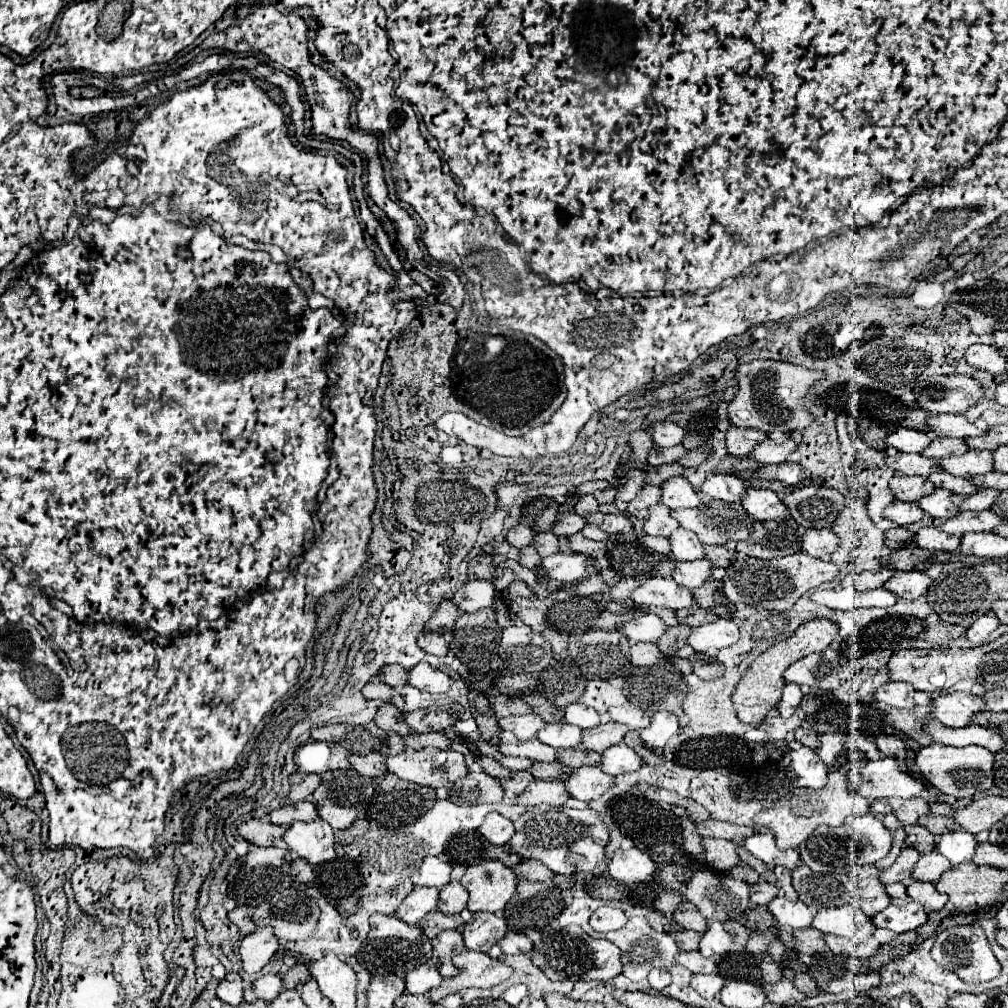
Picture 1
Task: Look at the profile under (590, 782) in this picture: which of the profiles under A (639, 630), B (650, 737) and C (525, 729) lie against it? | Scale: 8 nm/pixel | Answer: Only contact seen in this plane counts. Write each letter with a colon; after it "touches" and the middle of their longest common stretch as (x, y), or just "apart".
A: apart
B: apart
C: apart

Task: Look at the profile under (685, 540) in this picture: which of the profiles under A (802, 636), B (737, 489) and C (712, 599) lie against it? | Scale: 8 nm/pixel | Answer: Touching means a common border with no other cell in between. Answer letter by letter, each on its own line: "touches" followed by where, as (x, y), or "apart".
A: apart
B: apart
C: apart

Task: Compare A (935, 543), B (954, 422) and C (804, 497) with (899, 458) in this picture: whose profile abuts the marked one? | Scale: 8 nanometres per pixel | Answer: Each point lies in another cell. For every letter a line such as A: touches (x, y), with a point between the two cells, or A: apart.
A: apart
B: apart
C: apart

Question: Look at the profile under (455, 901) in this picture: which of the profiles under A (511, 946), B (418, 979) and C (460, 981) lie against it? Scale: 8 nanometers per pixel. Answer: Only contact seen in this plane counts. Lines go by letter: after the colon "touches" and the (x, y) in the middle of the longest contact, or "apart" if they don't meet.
A: apart
B: apart
C: apart

